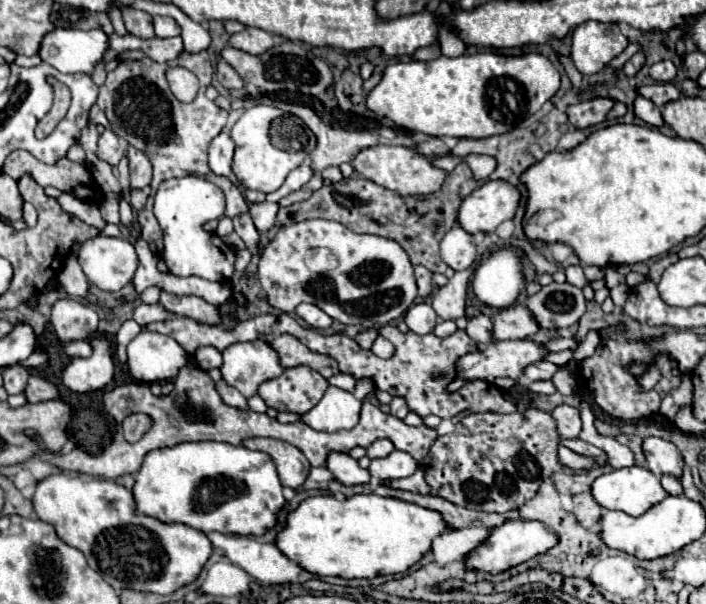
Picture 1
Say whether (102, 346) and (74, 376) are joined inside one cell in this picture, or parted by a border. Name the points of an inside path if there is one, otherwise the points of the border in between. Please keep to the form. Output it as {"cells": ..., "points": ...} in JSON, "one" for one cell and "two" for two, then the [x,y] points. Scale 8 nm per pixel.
{"cells":"one","points":[[87,367]]}

